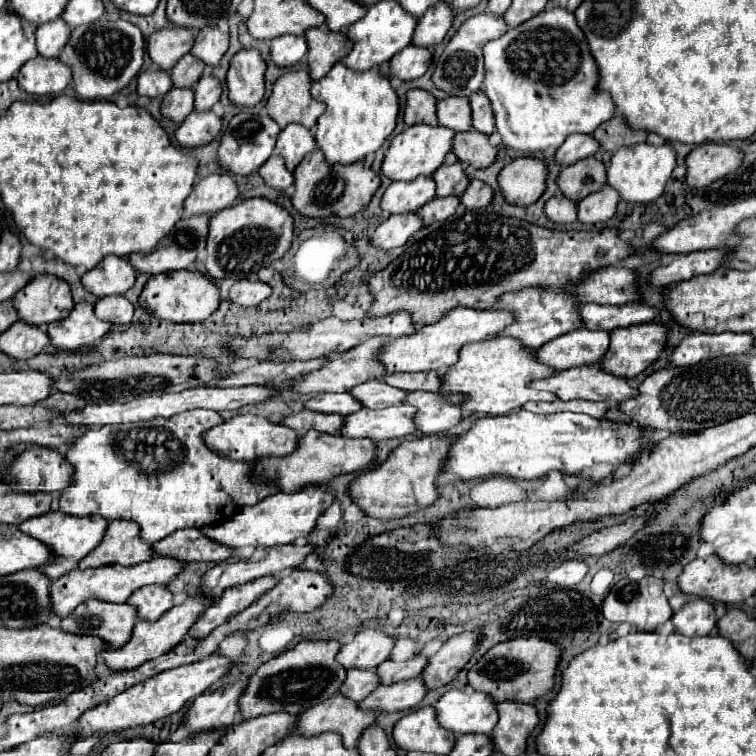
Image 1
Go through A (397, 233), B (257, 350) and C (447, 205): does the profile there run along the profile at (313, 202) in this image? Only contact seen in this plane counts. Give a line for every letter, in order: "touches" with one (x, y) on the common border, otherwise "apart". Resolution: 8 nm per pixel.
A: apart
B: apart
C: apart

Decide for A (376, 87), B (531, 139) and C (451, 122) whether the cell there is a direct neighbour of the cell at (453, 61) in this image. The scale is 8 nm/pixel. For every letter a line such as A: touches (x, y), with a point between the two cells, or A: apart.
A: apart
B: touches (482, 56)
C: touches (458, 96)

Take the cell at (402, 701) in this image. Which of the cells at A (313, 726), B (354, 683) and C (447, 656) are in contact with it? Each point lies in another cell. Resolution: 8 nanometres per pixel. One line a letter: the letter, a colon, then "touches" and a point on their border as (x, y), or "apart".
A: touches (366, 710)
B: touches (369, 694)
C: touches (423, 682)

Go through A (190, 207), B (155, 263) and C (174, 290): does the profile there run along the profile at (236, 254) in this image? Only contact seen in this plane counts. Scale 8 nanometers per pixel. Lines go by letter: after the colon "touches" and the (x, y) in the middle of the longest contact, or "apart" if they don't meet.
A: touches (225, 208)
B: touches (206, 234)
C: touches (210, 277)

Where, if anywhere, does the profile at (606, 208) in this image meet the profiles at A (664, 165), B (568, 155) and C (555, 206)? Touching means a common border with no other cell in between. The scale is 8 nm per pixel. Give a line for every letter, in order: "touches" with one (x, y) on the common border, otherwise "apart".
A: touches (614, 190)
B: apart
C: touches (576, 211)

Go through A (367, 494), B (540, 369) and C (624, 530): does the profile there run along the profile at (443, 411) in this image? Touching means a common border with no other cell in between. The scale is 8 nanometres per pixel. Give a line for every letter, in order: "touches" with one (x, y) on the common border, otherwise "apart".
A: touches (432, 434)
B: touches (452, 393)
C: apart

